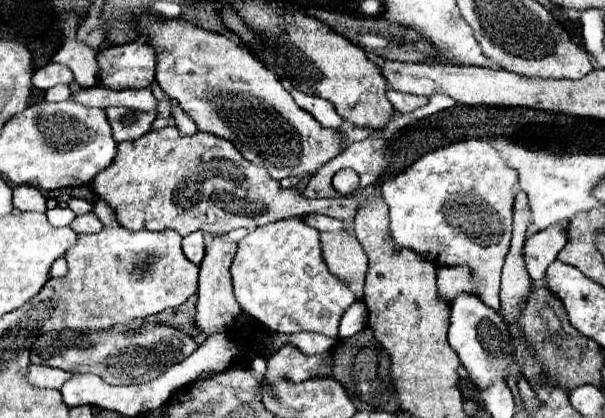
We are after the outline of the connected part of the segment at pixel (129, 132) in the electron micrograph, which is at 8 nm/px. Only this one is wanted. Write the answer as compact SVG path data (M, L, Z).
M107 107L105 113L107 113L107 119L111 123L113 137L117 143L133 141L133 139L145 135L155 119L155 113L131 111L125 107Z

